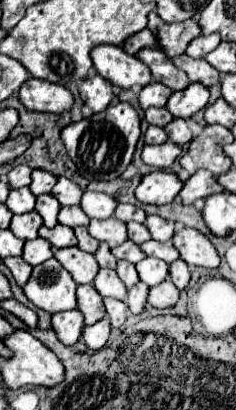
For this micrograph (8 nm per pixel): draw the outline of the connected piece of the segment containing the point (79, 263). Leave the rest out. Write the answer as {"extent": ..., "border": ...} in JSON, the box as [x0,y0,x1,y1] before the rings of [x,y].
{"extent":[54,247,100,283],"border":[[[78,247],[58,249],[54,253],[54,257],[58,257],[58,261],[74,275],[76,283],[92,283],[100,271],[94,255],[78,249]]]}

